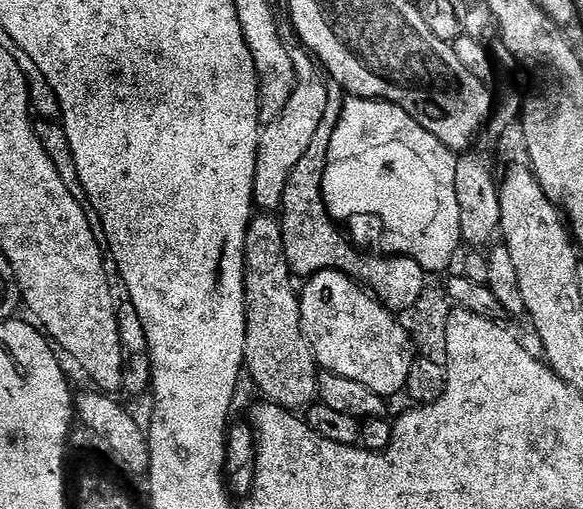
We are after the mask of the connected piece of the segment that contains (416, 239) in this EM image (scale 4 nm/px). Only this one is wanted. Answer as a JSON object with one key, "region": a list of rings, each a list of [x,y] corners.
{"region":[[[353,97],[329,133],[327,167],[323,175],[325,210],[338,226],[347,230],[354,245],[377,255],[410,257],[430,274],[437,273],[452,263],[457,248],[463,245],[459,195],[455,191],[457,159],[454,150],[439,143],[439,139],[407,115],[403,107],[390,101]]]}

